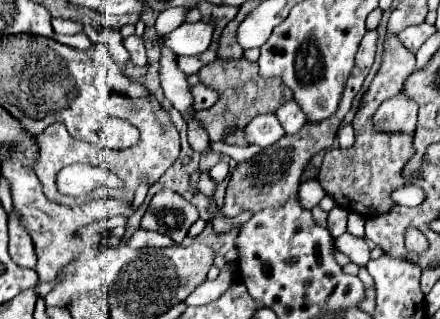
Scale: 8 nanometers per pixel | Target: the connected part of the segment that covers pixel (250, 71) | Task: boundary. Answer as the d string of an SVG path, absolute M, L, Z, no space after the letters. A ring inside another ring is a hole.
M244 57L242 59L216 59L208 63L204 69L200 69L198 75L204 85L220 91L222 95L214 107L206 111L196 111L196 119L202 121L204 129L210 135L210 141L222 141L224 131L230 125L238 125L238 129L244 129L244 125L248 125L248 121L252 121L256 115L274 113L282 103L292 99L292 91L278 77L270 77L270 79L260 77L258 63L250 63Z

